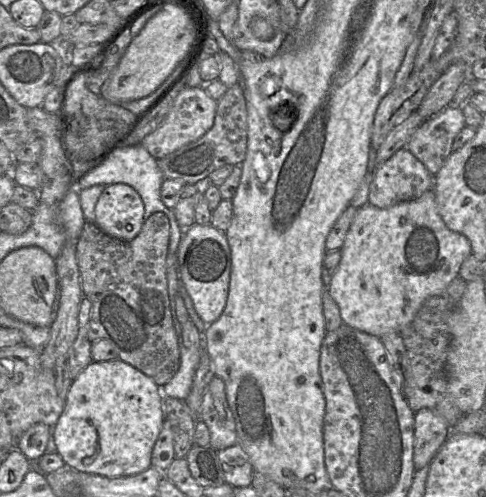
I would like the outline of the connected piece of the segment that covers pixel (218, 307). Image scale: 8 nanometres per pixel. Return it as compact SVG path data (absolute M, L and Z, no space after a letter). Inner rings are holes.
M194 224L183 230L177 252L180 281L193 301L199 317L212 324L222 315L229 294L231 273L230 248L224 232L211 224Z

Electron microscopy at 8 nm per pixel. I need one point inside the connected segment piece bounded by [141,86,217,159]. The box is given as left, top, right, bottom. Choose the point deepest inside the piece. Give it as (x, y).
(192, 114)

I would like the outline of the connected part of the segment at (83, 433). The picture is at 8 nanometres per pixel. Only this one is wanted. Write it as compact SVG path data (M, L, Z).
M120 359L92 361L72 381L65 408L53 427L56 452L62 457L65 466L80 473L105 477L124 477L142 473L152 466L153 447L165 421L164 398L161 388L132 365Z

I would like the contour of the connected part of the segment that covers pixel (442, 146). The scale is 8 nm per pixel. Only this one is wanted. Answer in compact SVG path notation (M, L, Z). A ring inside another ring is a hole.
M449 105L437 115L424 120L405 147L435 177L453 152L454 138L465 126L461 107Z

